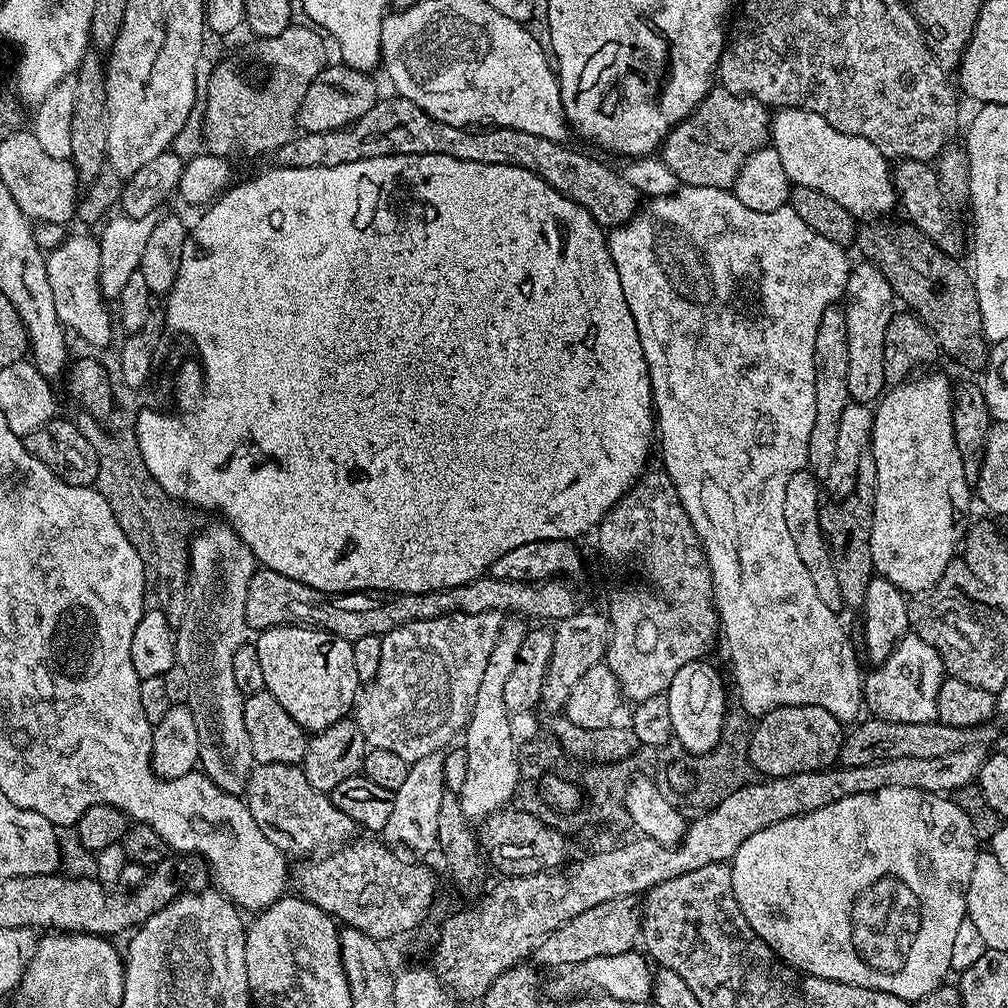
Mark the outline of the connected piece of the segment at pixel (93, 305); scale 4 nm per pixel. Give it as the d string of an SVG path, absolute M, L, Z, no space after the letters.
M95 235L92 236L72 236L69 238L65 244L60 244L57 246L56 249L53 250L51 253L50 251L47 253L46 256L46 274L49 275L50 280L50 287L53 290L54 294L54 305L55 309L57 310L58 318L60 319L61 323L63 324L64 328L67 329L69 333L77 332L78 335L81 336L82 339L85 340L88 344L93 344L96 348L104 348L107 346L108 343L112 340L112 320L114 324L114 316L107 312L104 307L106 307L106 301L103 294L100 293L100 246Z

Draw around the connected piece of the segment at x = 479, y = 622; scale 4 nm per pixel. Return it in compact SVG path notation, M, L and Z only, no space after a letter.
M451 612L448 616L406 622L384 633L380 642L382 662L378 662L378 674L363 689L354 705L354 719L358 730L362 730L365 745L378 750L391 750L398 754L398 758L409 762L449 745L451 736L456 732L456 716L464 718L472 711L478 694L478 682L482 682L490 650L494 650L501 627L502 616L498 612Z

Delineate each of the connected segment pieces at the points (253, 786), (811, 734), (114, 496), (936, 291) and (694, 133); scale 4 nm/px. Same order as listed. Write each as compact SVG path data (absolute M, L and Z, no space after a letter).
M256 764L248 779L246 803L262 834L289 857L304 858L329 846L339 846L351 841L358 832L358 825L334 806L329 793L314 790L306 782L300 764Z
M783 704L780 708L770 708L755 721L750 738L750 762L764 778L819 772L839 761L845 735L845 725L830 710L822 710L822 706Z
M117 407L110 417L112 429L103 432L96 428L87 437L98 454L98 478L94 485L97 492L110 502L118 526L130 538L134 550L142 558L144 582L154 599L155 607L168 615L169 620L179 622L188 604L188 557L190 555L190 531L184 525L185 509L154 482L146 462L142 462L142 450L138 450L136 437L137 409Z
M872 222L869 228L861 227L858 232L858 245L865 261L874 263L878 270L890 282L896 299L905 309L915 312L920 319L934 334L937 344L945 353L957 356L968 368L985 367L989 349L986 347L984 331L982 330L982 314L978 310L978 294L972 281L972 273L967 267L959 263L959 259L948 256L936 247L934 241L926 238L926 234L919 228L915 228L911 222L904 224L884 224L888 222Z
M716 86L688 119L669 132L662 145L662 159L681 185L731 189L746 158L769 140L770 112L766 105L752 96L735 96Z

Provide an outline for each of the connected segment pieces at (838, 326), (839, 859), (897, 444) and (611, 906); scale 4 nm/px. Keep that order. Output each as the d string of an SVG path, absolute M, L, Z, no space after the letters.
M833 306L822 314L822 322L818 322L818 338L814 338L814 430L810 430L807 467L816 474L825 474L830 470L834 462L834 454L837 453L838 426L841 425L842 412L850 403L846 382L847 365L848 335L846 334L844 309L840 306Z
M887 788L847 796L842 798L842 802L830 802L830 806L822 806L822 810L814 810L798 818L786 818L746 838L746 842L738 846L736 855L730 861L732 893L742 914L746 914L746 922L750 922L753 930L776 951L776 955L785 964L791 964L797 972L836 980L840 984L882 990L886 994L894 994L903 1000L915 1002L943 985L946 980L944 975L949 975L952 967L950 950L954 947L954 937L958 934L958 926L962 926L968 915L968 887L977 851L978 841L970 826L970 818L962 814L955 799L913 788Z
M920 374L915 378L909 379L907 382L895 385L879 401L878 407L875 409L875 416L873 418L873 430L871 437L871 445L870 445L870 455L874 458L874 462L876 463L876 497L874 498L874 526L870 530L870 554L872 555L872 566L877 576L884 576L890 582L894 582L894 586L898 586L901 590L904 591L905 594L927 594L932 591L939 583L942 577L949 571L948 563L952 560L952 555L957 555L958 549L961 547L962 541L966 535L966 523L964 524L964 519L968 516L968 492L970 496L970 482L966 478L966 474L964 473L964 463L962 462L962 458L960 457L960 451L958 450L958 446L954 442L954 422L952 421L952 405L954 403L954 384L951 384L950 381L947 380L944 376L924 376L928 374Z
M625 898L602 902L585 910L583 914L578 914L578 918L570 918L558 930L543 937L535 945L534 956L560 970L565 966L581 964L595 956L613 956L633 951L642 940L642 912L637 905L635 908L632 904L635 903Z

